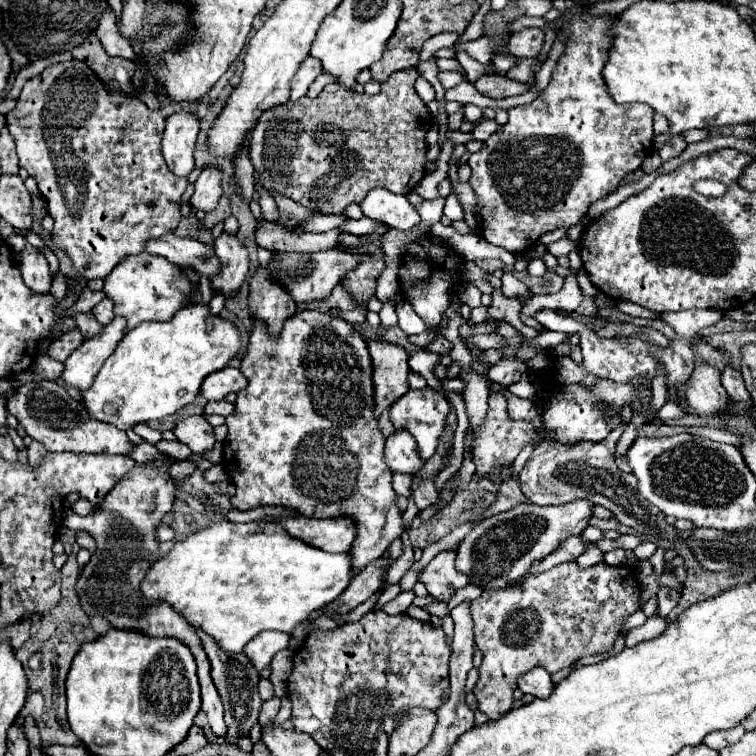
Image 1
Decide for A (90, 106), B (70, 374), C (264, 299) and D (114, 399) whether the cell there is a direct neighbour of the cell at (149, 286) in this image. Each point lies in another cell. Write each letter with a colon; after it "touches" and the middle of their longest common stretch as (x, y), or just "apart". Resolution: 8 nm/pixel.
A: touches (121, 260)
B: touches (125, 319)
C: apart
D: touches (158, 320)

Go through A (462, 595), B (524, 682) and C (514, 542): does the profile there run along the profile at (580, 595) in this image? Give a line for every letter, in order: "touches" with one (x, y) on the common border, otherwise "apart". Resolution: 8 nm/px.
A: touches (477, 597)
B: touches (532, 669)
C: touches (496, 589)

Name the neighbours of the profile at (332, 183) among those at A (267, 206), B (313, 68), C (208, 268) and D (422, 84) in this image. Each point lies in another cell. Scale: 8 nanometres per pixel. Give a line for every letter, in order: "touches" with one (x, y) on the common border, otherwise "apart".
A: touches (261, 185)
B: touches (297, 99)
C: apart
D: touches (417, 93)

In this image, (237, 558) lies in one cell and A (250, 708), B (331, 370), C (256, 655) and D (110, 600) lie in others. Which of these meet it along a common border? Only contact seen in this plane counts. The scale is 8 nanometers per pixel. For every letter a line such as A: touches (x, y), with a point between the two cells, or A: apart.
A: touches (216, 643)
B: touches (351, 563)
C: touches (264, 631)
D: touches (162, 602)

